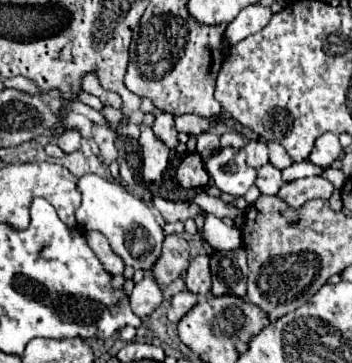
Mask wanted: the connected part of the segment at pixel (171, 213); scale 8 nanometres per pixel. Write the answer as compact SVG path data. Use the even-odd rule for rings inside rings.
M152 197L152 203L156 209L162 213L164 221L174 223L174 221L186 221L186 219L196 219L198 215L206 215L194 201L166 201L162 197Z

